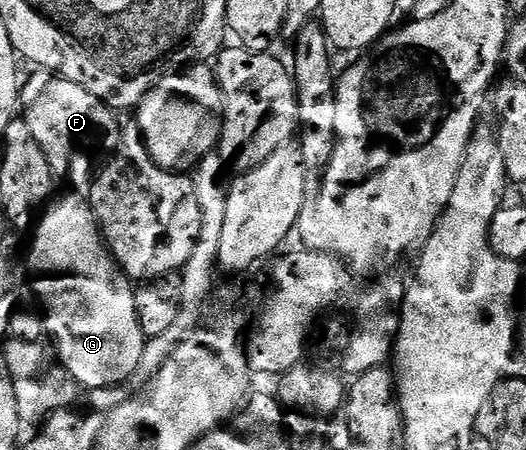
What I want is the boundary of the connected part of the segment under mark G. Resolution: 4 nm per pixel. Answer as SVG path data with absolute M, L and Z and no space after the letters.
M68 194L65 198L58 198L43 211L44 219L42 214L35 223L36 235L32 238L32 251L26 259L31 289L33 286L37 296L44 301L47 333L50 338L52 334L56 341L56 354L60 357L61 364L68 369L67 377L77 387L84 386L83 389L89 391L127 383L127 378L131 379L135 375L142 360L146 341L138 324L136 290L128 275L116 265L116 259L100 233L100 225L96 222L87 197L80 195L79 198L76 194Z

